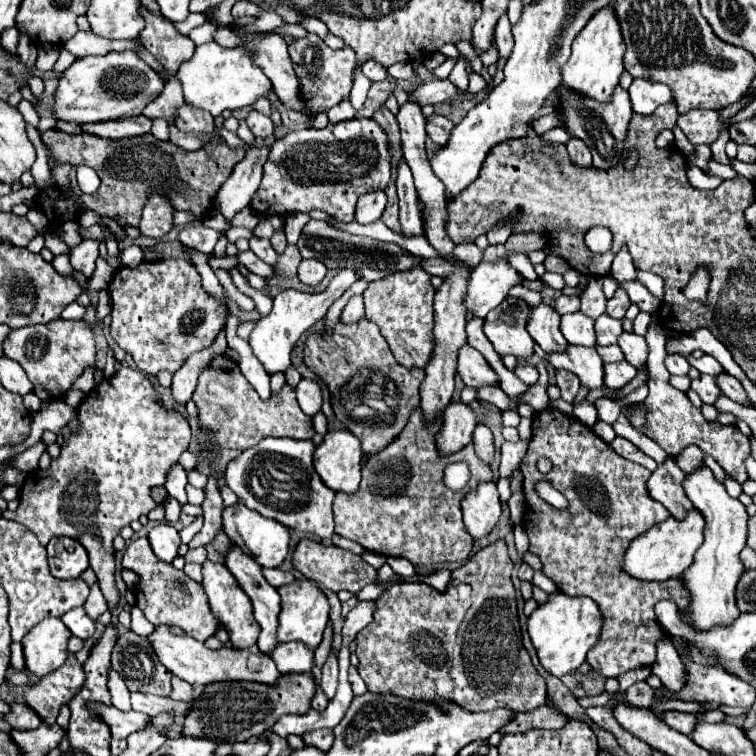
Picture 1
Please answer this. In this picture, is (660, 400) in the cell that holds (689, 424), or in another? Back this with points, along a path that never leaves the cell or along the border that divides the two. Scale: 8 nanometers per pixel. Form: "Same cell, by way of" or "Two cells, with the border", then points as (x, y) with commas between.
Same cell, by way of (676, 401)

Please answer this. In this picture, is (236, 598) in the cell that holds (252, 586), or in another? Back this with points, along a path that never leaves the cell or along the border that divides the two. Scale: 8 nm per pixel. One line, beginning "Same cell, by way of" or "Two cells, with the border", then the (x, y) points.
Two cells, with the border (224, 563), (230, 570), (230, 573), (238, 580), (242, 591), (248, 595), (252, 602), (254, 617), (261, 627), (257, 644)

